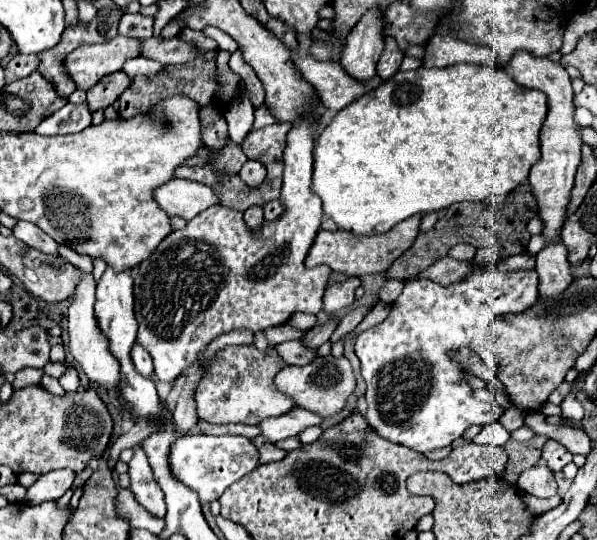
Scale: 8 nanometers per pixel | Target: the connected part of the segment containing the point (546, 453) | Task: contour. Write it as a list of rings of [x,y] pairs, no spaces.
[[[548,439],[542,449],[542,459],[552,471],[562,471],[562,467],[572,461],[572,453],[558,441]]]

